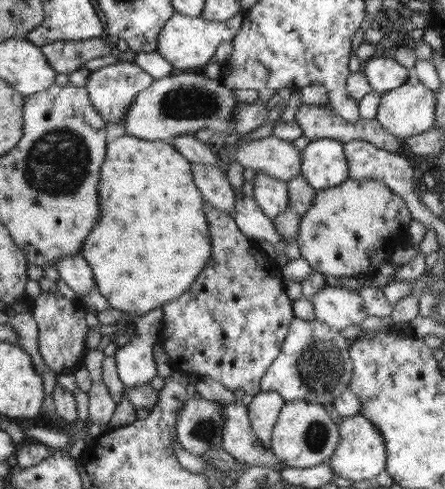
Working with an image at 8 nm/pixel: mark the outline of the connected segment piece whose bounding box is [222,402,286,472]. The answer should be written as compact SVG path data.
M223 404L222 448L237 461L250 466L266 466L279 472L286 466L270 448L264 447L254 434L247 408L236 404Z

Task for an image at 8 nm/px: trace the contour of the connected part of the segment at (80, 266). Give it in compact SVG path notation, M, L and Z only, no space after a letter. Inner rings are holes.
M80 253L74 256L64 256L64 259L54 267L58 270L61 279L78 296L99 290L90 264Z

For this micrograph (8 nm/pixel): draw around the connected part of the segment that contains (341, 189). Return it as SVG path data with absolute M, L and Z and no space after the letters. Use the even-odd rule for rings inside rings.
M346 179L332 188L320 189L314 196L314 204L300 220L295 238L301 257L308 261L314 272L336 278L357 275L379 274L382 264L391 264L392 252L398 244L409 244L405 231L412 217L401 196L391 191L384 183L374 179Z

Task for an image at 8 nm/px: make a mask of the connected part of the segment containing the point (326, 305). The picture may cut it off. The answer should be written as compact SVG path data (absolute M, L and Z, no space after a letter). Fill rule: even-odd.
M328 286L320 290L311 302L316 319L340 332L350 326L361 325L369 315L359 294L344 288Z

